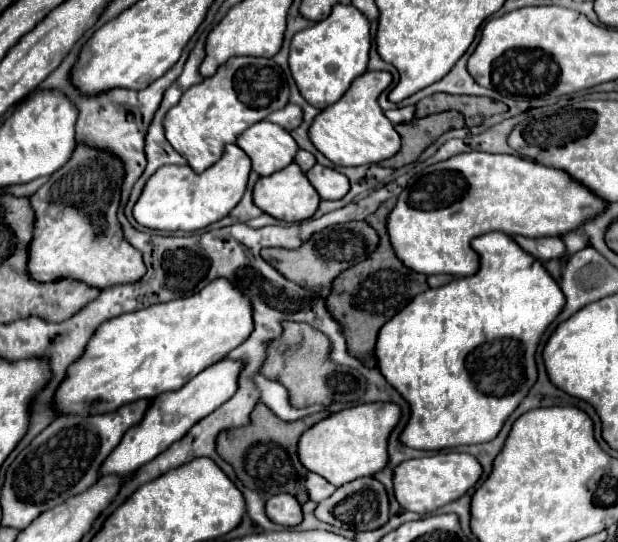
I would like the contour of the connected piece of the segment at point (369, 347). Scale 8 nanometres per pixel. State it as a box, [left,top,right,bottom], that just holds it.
[327,198,429,368]

